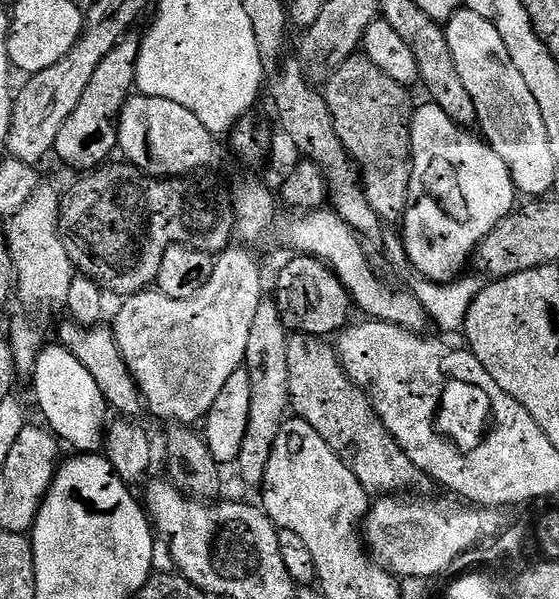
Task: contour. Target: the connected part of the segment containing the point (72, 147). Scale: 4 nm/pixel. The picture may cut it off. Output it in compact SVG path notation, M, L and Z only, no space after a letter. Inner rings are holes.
M135 34L125 35L124 40L106 57L102 57L102 65L94 72L90 85L82 92L74 113L62 125L58 133L58 141L54 148L55 158L60 158L68 167L73 167L79 173L95 171L113 158L118 147L118 125L120 111L129 95L133 94L136 86L136 62L140 52L140 39Z

